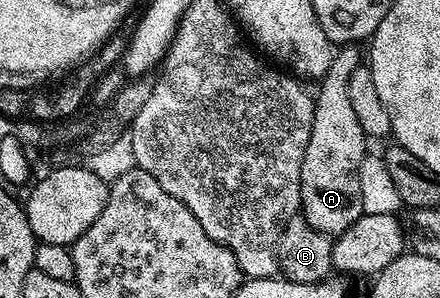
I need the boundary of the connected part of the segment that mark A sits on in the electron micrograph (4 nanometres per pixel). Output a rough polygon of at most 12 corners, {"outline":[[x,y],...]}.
{"outline":[[357,45],[334,50],[313,101],[300,214],[336,237],[365,214],[367,136],[349,82]]}

